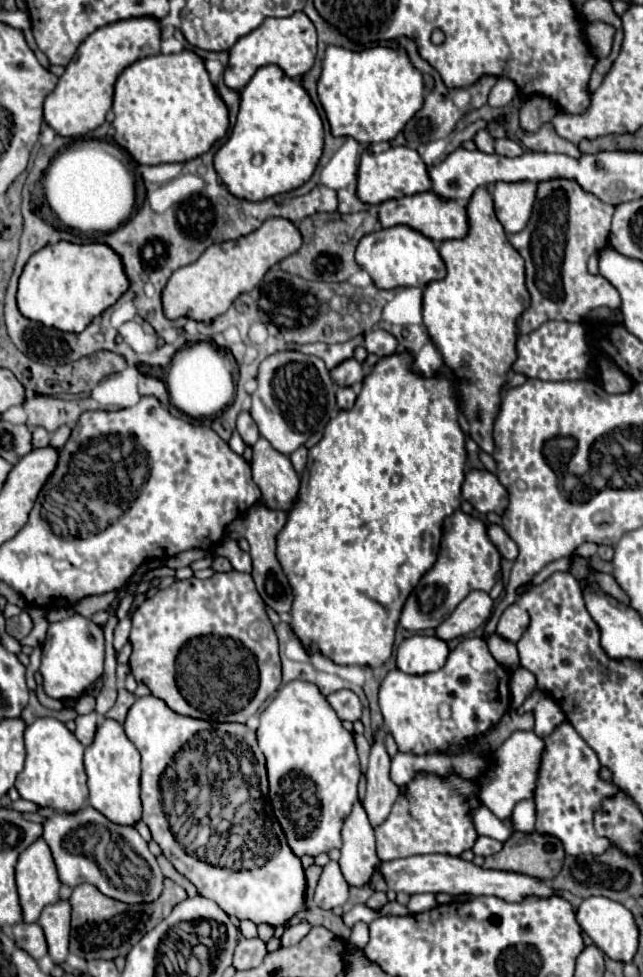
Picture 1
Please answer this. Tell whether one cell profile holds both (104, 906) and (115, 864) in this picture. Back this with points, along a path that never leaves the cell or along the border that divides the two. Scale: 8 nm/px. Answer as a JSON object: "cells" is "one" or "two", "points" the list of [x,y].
{"cells":"two","points":[[74,888],[81,884],[92,884],[106,897],[111,897],[124,903],[154,902],[162,892],[165,876]]}

